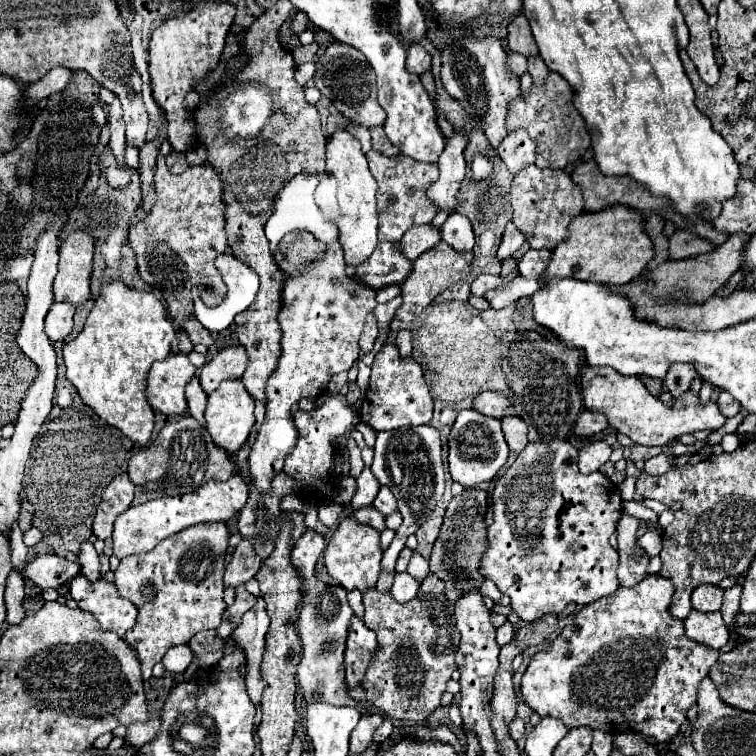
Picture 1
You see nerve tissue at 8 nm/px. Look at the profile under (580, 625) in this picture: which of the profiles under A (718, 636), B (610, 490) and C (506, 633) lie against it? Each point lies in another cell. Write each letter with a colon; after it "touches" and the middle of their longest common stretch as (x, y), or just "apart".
A: touches (695, 641)
B: touches (601, 597)
C: apart

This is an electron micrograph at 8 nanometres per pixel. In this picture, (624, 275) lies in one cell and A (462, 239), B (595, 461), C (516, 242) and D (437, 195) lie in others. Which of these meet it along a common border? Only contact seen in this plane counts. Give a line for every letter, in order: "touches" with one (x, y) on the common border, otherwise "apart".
A: apart
B: apart
C: apart
D: apart

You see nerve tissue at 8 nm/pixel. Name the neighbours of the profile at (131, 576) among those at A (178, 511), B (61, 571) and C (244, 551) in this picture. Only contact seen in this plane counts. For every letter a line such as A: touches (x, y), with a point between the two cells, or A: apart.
A: touches (173, 534)
B: apart
C: touches (223, 575)

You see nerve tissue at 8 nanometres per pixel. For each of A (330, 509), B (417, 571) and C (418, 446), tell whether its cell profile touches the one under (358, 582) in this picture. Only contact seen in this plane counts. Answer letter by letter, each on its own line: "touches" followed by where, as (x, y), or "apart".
A: touches (338, 521)
B: apart
C: touches (380, 562)

